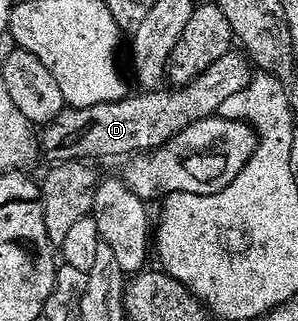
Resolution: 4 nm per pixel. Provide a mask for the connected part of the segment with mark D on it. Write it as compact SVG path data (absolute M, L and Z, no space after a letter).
M231 49L223 57L211 61L203 73L199 73L188 83L174 86L174 91L166 89L149 89L145 95L126 94L123 99L107 101L99 105L83 105L82 107L66 106L54 119L44 124L39 135L39 147L49 161L64 161L66 159L81 159L82 157L93 157L89 155L130 155L136 156L138 153L154 151L161 147L171 136L177 135L195 121L205 119L209 115L216 115L221 110L223 101L227 97L237 93L248 85L253 76L253 65L249 57L239 49Z

